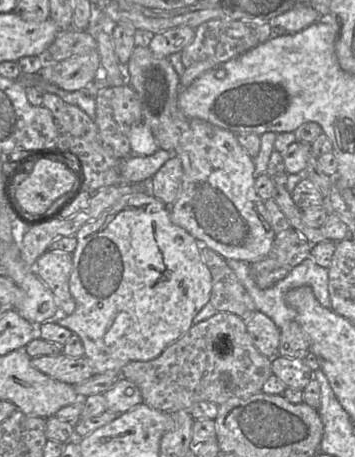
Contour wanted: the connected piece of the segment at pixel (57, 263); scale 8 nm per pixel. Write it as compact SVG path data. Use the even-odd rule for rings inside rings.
M48 250L35 262L34 271L54 294L61 315L71 315L76 303L69 290L72 253Z

